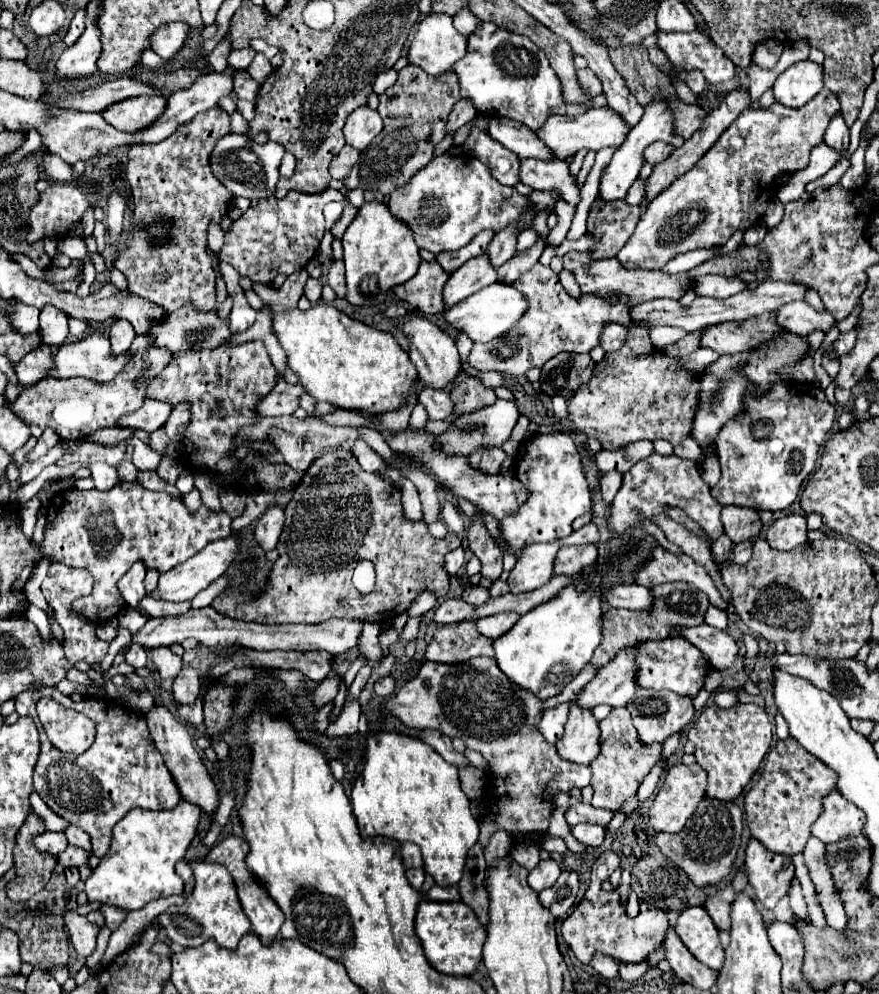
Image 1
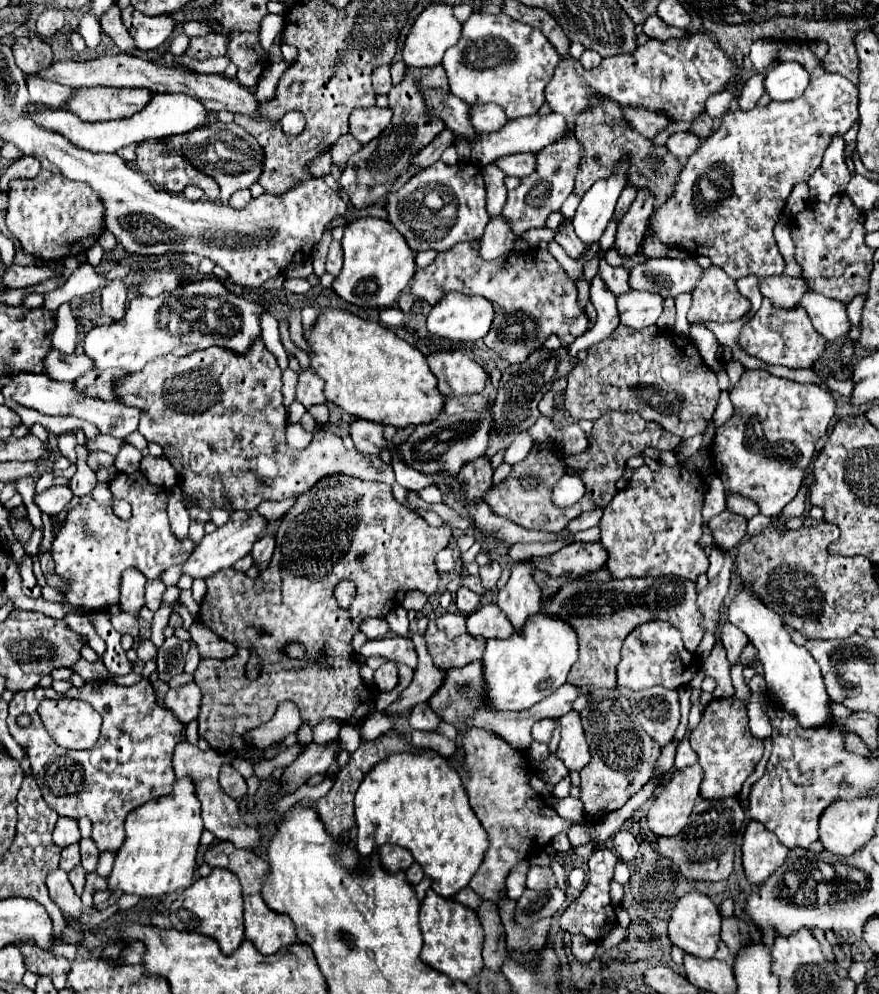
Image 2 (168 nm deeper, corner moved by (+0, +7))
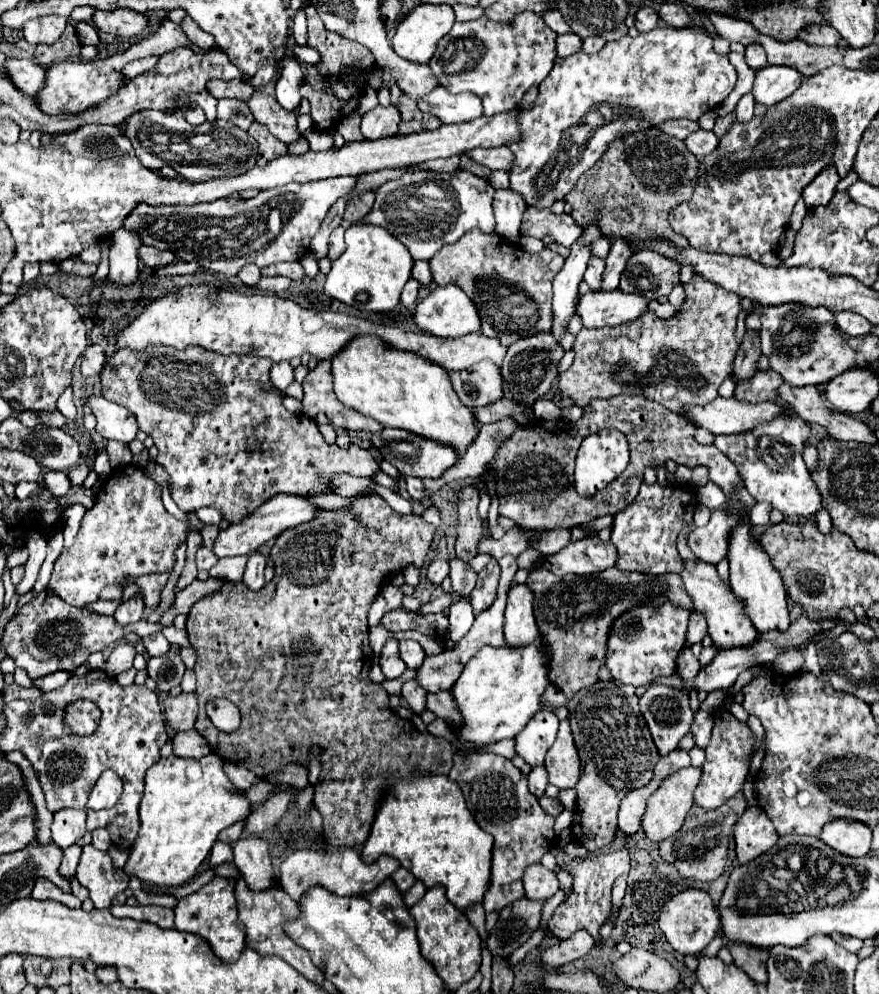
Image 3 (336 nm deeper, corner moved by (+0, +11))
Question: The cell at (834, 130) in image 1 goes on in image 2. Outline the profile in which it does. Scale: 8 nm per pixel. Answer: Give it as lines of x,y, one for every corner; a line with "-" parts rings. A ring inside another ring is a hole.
834,135
830,147
824,153
824,161
810,177
810,197
818,201
828,201
832,195
842,193
848,187
852,173
846,165
844,157
844,139
842,135

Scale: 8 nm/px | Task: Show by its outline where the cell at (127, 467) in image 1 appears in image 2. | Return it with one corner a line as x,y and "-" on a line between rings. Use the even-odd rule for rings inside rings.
92,453
90,457
88,457
88,467
92,469
92,471
96,471
98,467
112,467
114,465
114,455
110,455
110,453

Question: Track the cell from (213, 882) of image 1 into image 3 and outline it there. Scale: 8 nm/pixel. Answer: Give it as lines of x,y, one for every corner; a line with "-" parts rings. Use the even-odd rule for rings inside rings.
214,877
208,885
204,885
196,893
180,899
174,913
176,913
176,929
178,931
194,933
194,935
202,937
210,945
214,955
218,955
218,959
222,959
224,963
238,961
242,949
246,947
246,943
244,943
246,933
244,933
244,927
238,919
234,879

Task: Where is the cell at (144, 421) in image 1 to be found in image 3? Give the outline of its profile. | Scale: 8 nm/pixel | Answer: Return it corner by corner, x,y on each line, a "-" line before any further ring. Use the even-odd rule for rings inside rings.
86,397
90,411
96,415
96,431
104,439
116,439
122,443
130,443
136,439
138,423
130,411
124,407
104,399
104,397

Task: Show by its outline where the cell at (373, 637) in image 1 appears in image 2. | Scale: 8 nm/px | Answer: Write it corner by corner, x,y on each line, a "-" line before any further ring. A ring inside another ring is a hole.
384,637
384,639
366,641
364,647
360,649
360,653
364,657
380,655
380,657
386,657
390,661
400,661
404,665
410,665
412,669
418,663
418,657
416,657
412,641
408,641
404,637

